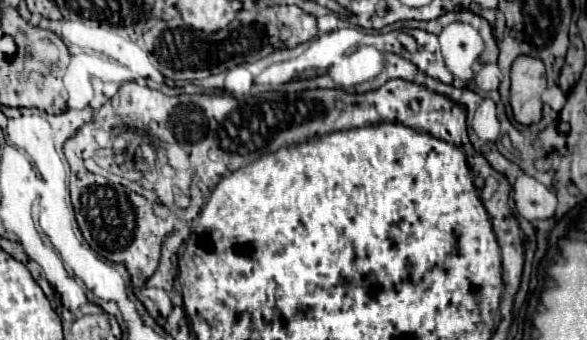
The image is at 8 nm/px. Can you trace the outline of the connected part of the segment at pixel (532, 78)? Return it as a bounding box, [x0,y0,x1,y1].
[510,55,546,123]

